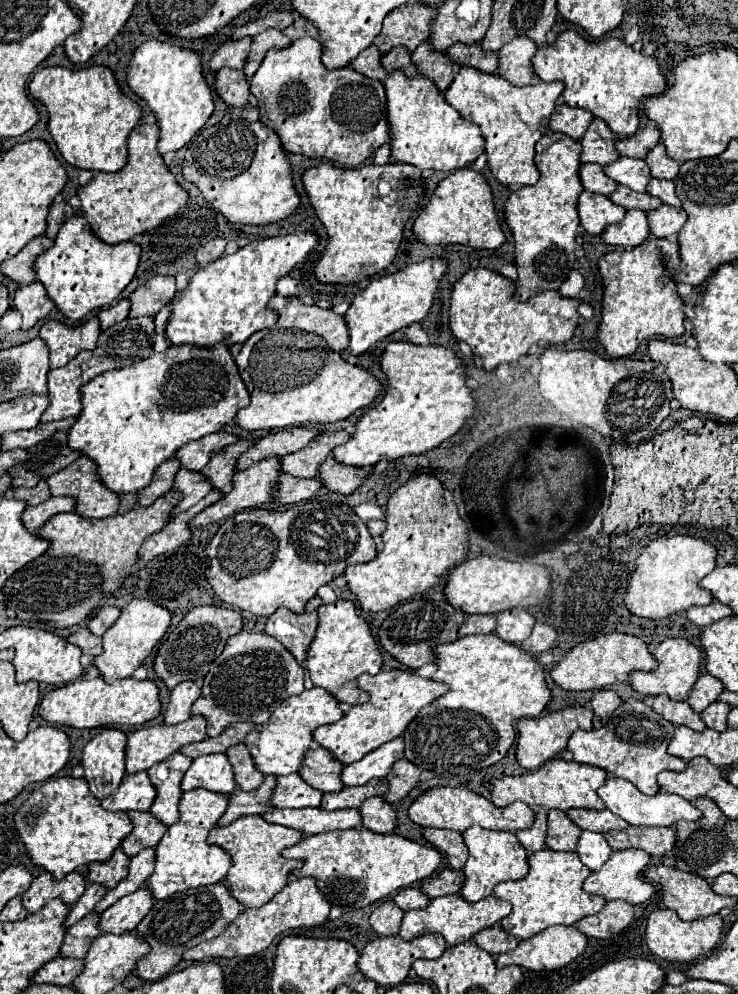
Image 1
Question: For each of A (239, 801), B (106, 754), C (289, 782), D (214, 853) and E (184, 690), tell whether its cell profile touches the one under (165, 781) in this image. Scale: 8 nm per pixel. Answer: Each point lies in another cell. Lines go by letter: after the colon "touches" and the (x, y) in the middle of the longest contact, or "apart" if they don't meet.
A: apart
B: apart
C: apart
D: touches (177, 811)
E: apart

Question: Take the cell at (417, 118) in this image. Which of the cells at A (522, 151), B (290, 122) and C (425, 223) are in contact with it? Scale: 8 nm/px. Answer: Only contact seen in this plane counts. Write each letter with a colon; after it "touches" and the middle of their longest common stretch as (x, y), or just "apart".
A: touches (466, 119)
B: touches (385, 111)
C: touches (457, 170)

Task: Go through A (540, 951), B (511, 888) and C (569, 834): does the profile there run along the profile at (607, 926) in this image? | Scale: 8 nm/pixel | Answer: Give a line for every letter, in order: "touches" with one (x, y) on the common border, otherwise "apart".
A: touches (581, 932)
B: touches (591, 914)
C: apart

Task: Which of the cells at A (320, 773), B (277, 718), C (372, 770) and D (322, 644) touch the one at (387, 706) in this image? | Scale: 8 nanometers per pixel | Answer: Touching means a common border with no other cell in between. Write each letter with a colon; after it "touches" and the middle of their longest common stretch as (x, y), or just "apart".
A: touches (329, 753)
B: touches (325, 724)
C: touches (372, 751)
D: touches (363, 689)

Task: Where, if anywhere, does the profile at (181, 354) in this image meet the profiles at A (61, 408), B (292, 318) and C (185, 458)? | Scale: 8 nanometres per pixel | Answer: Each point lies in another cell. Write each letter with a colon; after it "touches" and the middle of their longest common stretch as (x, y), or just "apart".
A: touches (102, 373)
B: touches (245, 387)
C: touches (196, 439)

